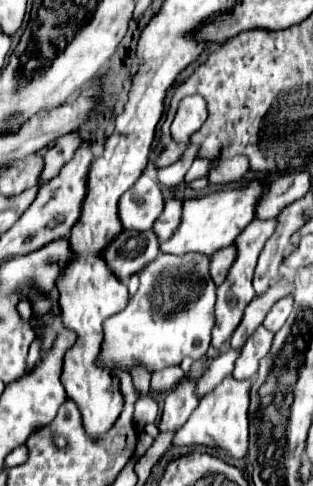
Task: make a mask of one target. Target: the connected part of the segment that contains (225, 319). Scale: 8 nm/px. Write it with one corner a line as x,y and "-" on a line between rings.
253,220
251,224
247,224
247,228
235,238
233,246
237,248
237,256
235,256
235,262
231,264
229,268
229,274
225,278
225,282
217,288
217,302
215,302
215,326
213,326
213,346
215,348
221,348
221,344
225,340
231,338
235,326
241,322
243,318
243,310
245,306
253,300
253,286
251,286
251,280
253,280
253,270
255,270
255,264
257,264
257,258
265,246
265,242
271,238
271,234
275,232
277,228
277,220
269,220
269,222
257,222

